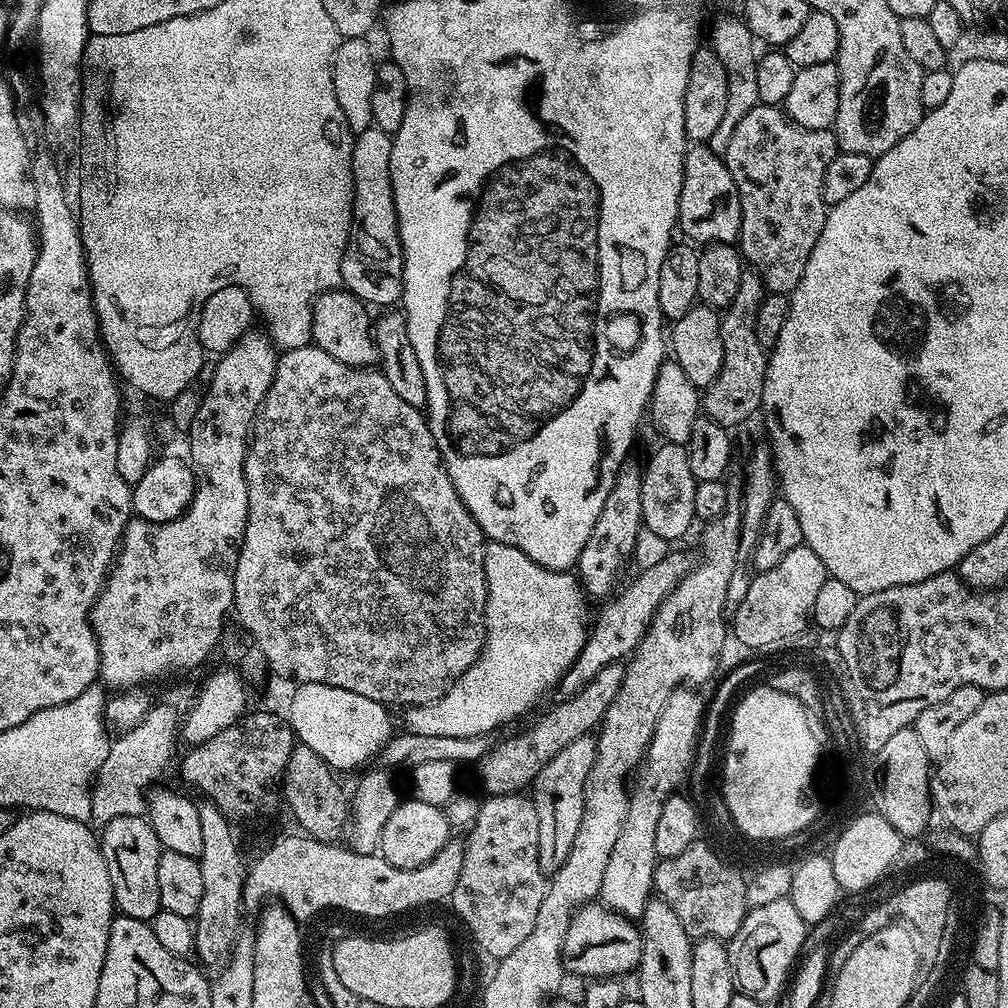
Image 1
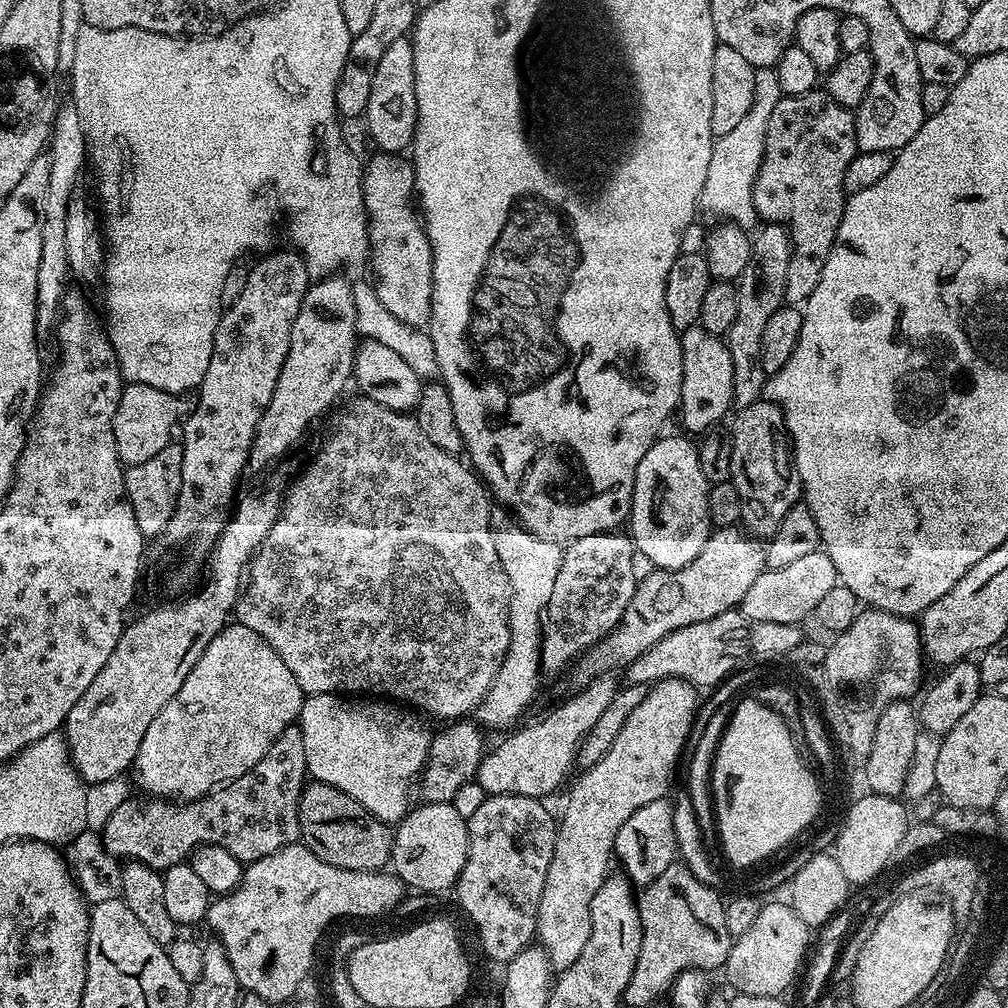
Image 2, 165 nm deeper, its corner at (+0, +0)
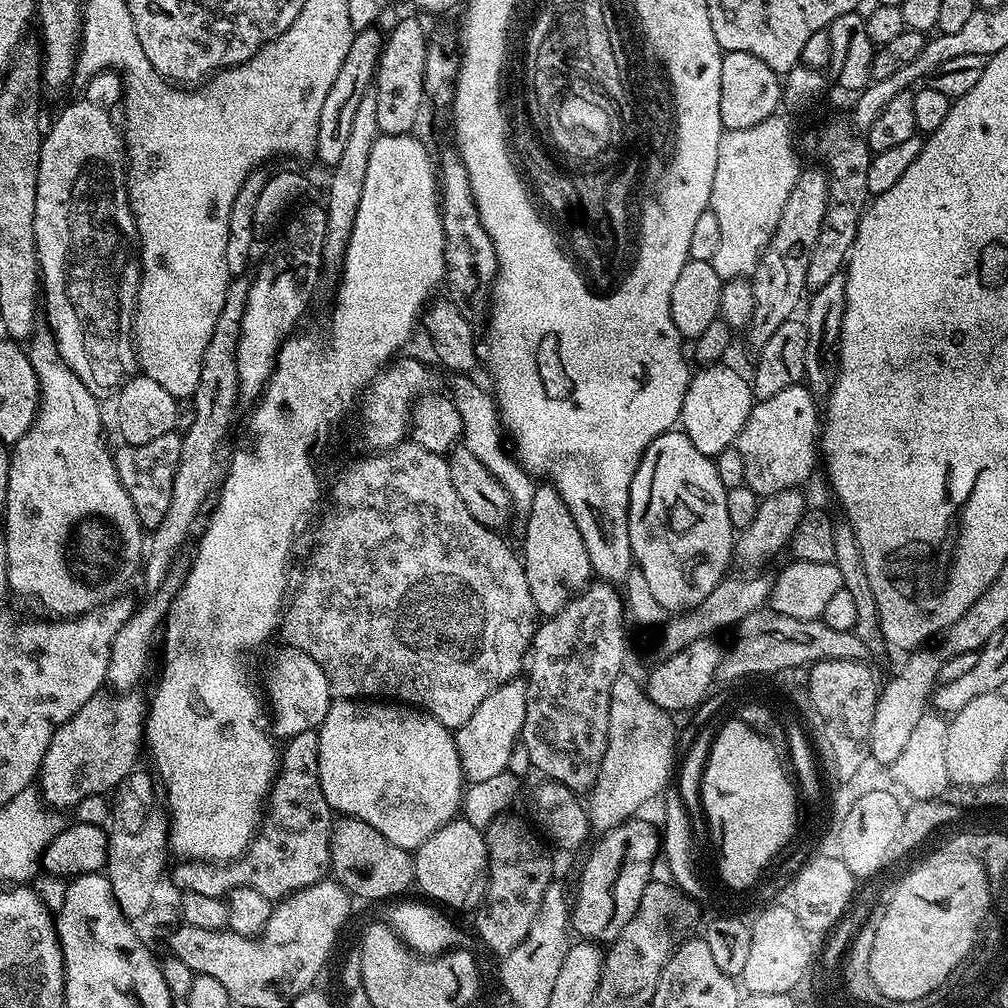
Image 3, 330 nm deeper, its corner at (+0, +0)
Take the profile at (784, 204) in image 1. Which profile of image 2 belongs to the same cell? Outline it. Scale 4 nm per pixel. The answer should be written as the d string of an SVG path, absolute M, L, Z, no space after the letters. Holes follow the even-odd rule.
M813 90L801 96L781 95L777 99L774 114L770 114L770 122L766 126L764 153L752 193L757 217L769 224L783 224L792 239L790 266L786 269L785 305L805 304L810 294L814 294L818 278L822 278L822 266L826 266L830 246L834 246L834 238L838 234L838 226L844 213L846 191L843 179L857 153L856 117L853 109L843 108L823 90Z

